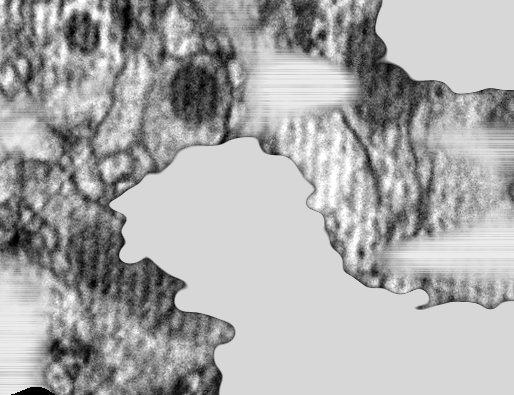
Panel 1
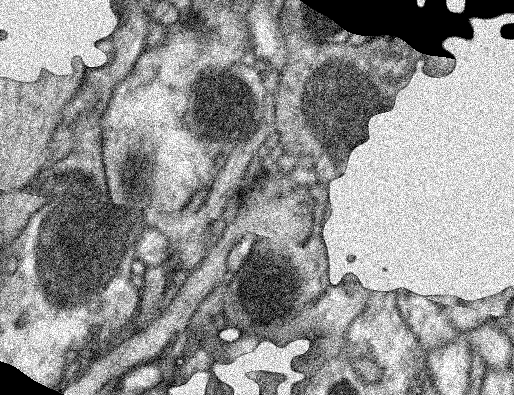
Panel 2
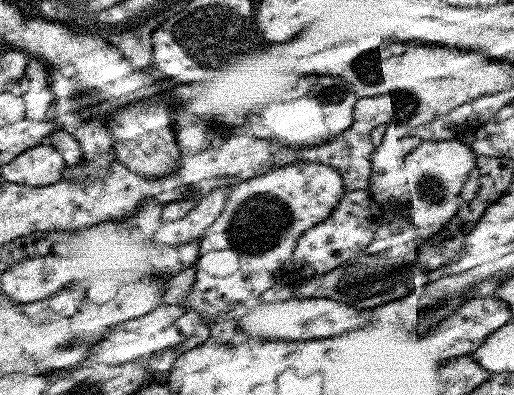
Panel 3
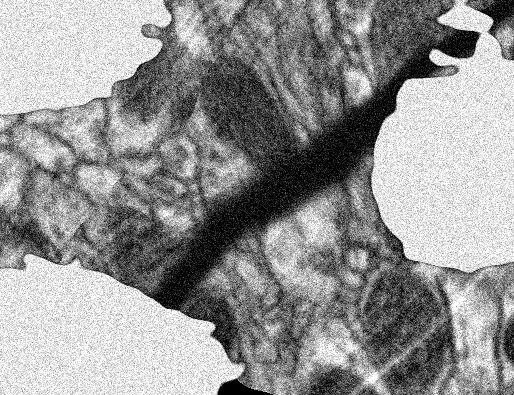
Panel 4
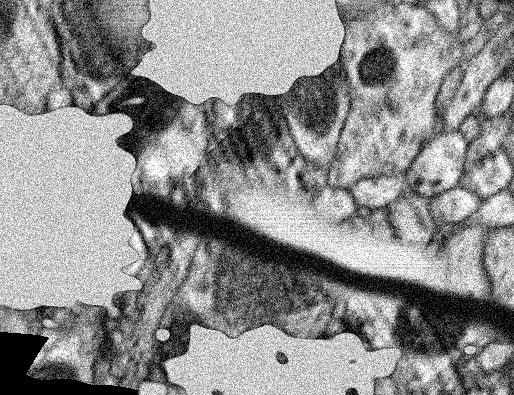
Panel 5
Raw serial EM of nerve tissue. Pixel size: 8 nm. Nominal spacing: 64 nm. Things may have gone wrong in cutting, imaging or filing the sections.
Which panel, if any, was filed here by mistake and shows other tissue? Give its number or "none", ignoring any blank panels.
3

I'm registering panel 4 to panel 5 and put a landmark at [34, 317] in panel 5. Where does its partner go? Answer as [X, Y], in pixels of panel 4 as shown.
[401, 379]

